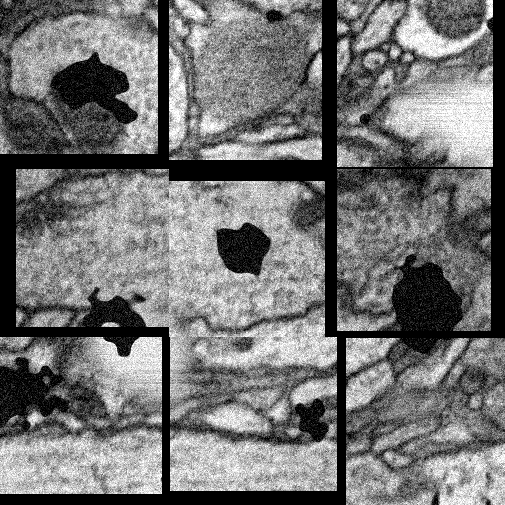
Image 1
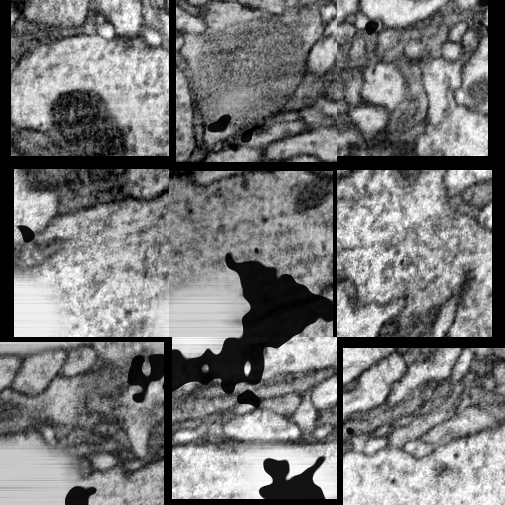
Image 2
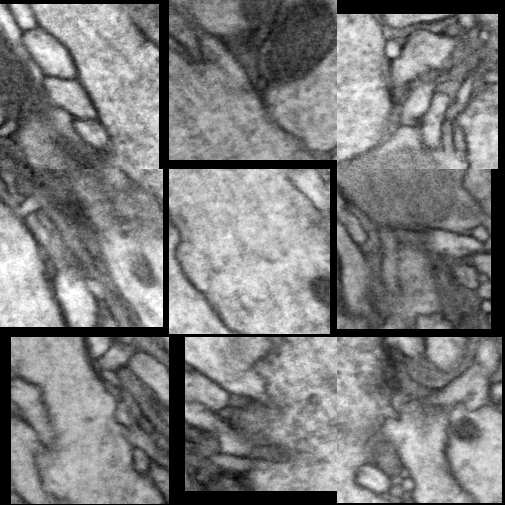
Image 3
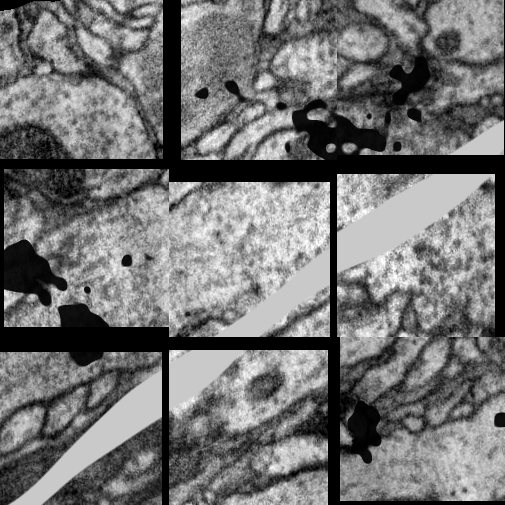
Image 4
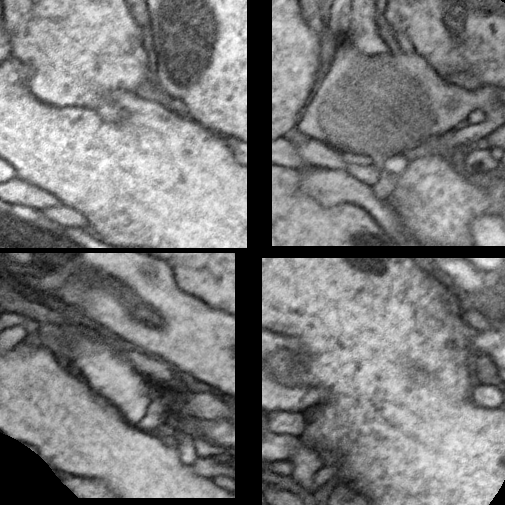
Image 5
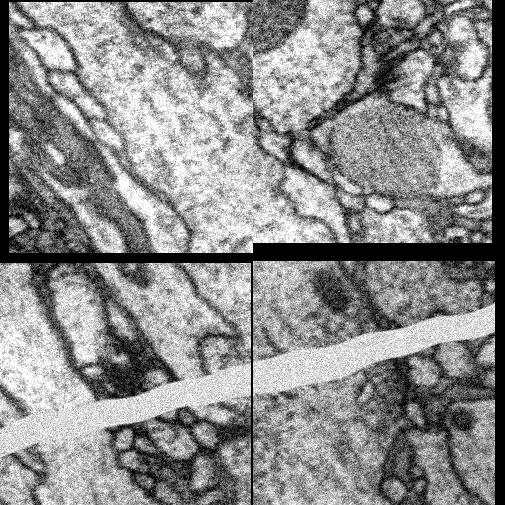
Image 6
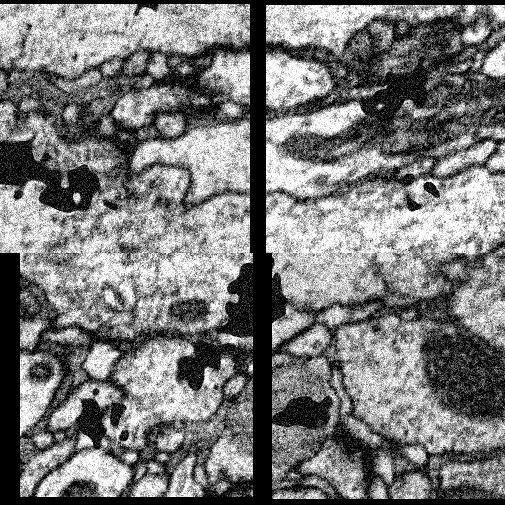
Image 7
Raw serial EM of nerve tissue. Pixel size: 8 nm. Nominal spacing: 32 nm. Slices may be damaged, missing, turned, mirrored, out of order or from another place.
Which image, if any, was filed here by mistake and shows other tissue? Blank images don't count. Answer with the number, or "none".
none

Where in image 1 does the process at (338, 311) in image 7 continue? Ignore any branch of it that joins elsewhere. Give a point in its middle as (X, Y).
(224, 153)

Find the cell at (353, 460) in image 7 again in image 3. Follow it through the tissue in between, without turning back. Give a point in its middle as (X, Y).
(430, 126)

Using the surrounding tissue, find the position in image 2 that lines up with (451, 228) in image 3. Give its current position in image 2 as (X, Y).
(313, 39)

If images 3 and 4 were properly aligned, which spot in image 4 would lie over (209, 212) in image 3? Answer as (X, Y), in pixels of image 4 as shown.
(195, 287)

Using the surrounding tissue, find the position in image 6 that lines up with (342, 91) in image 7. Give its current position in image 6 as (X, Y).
(72, 239)

